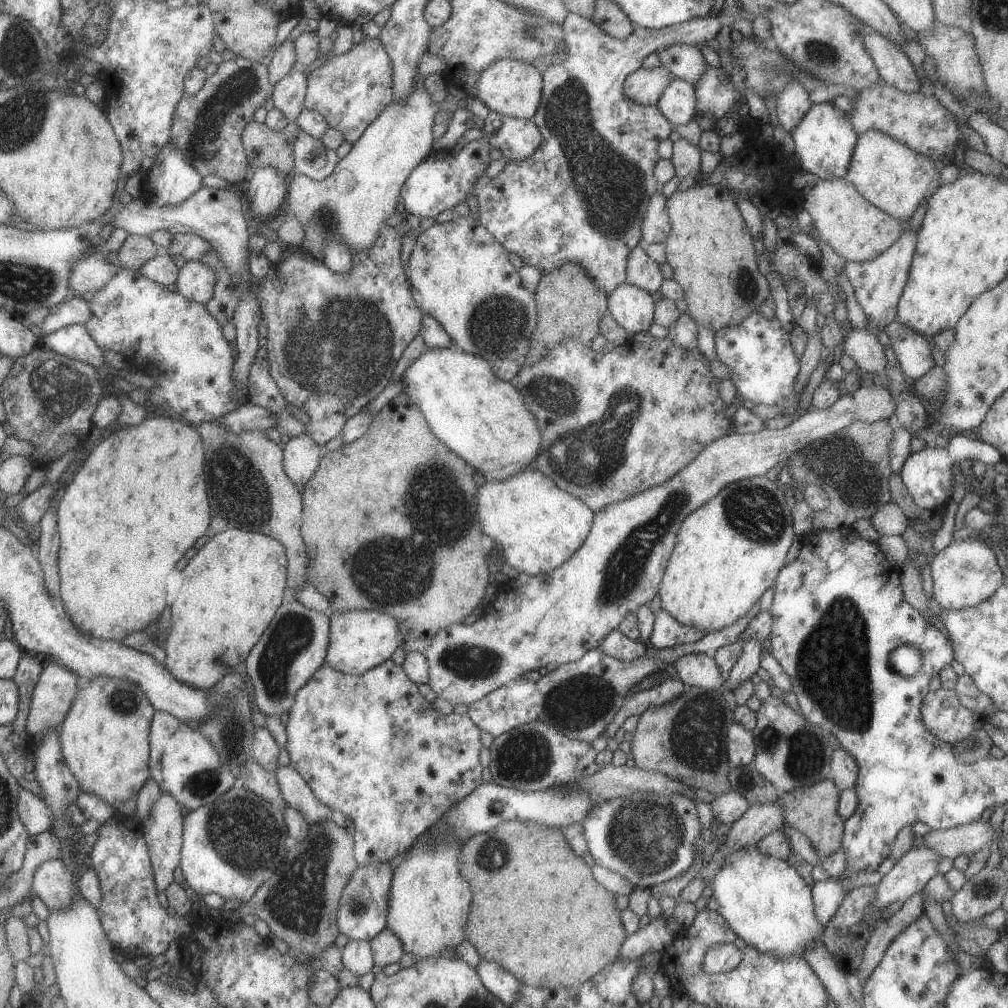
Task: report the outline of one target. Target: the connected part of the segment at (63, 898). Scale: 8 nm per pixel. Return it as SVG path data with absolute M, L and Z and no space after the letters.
M62 859L43 862L34 872L32 895L37 895L49 910L70 906L74 892L74 874Z

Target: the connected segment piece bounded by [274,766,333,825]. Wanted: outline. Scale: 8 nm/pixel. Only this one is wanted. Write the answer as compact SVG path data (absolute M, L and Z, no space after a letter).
M279 766L274 774L284 802L298 810L310 825L326 821L332 816L333 810L318 800L318 797L297 770L291 766Z

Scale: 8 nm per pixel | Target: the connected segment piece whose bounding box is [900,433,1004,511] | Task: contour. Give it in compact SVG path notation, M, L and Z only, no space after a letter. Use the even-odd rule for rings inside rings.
M961 433L954 435L946 448L927 447L920 452L911 452L904 462L900 475L919 511L922 509L940 511L941 507L952 499L955 491L952 476L953 468L963 460L980 461L984 465L993 466L1004 459L1000 450L994 446L990 446L981 440L966 438Z

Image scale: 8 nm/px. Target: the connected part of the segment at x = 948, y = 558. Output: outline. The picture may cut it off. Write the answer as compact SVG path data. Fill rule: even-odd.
M973 539L953 540L950 546L938 552L931 564L934 591L932 596L941 608L961 610L971 608L990 598L1003 584L1003 574L993 550L984 542Z

